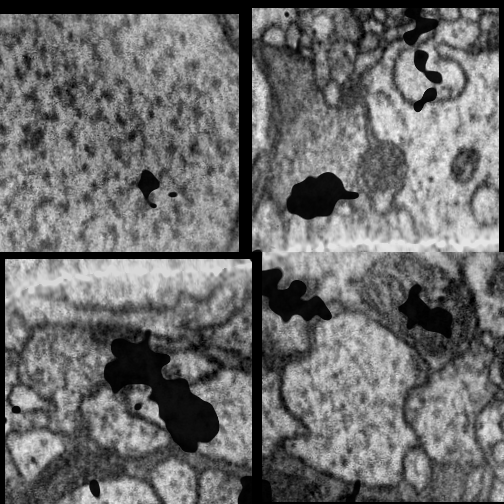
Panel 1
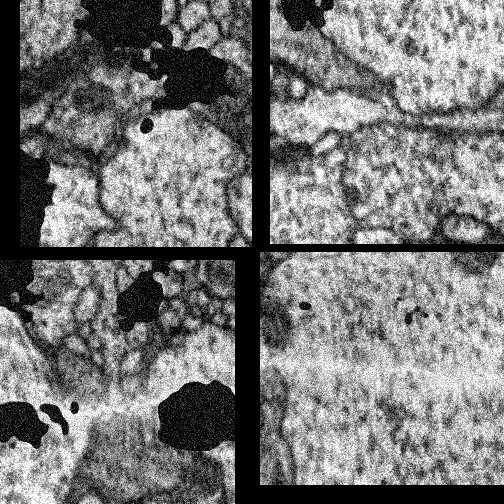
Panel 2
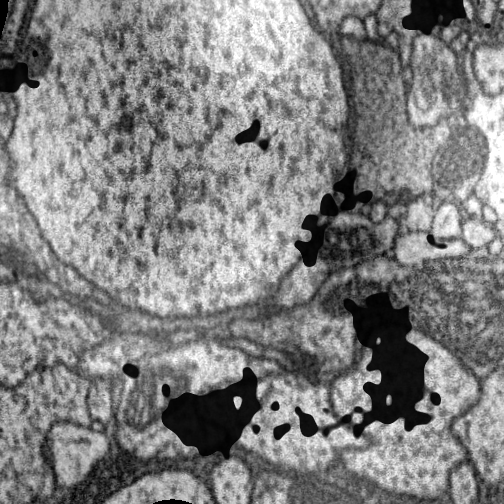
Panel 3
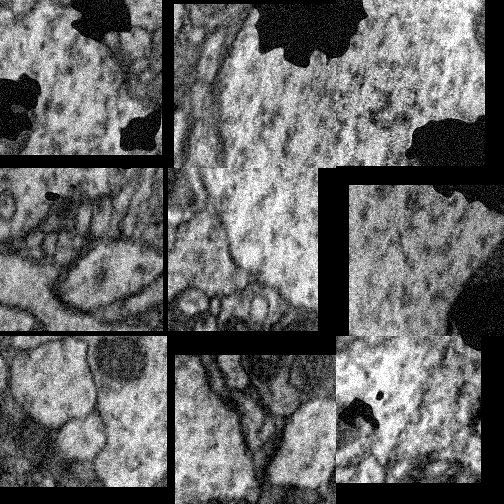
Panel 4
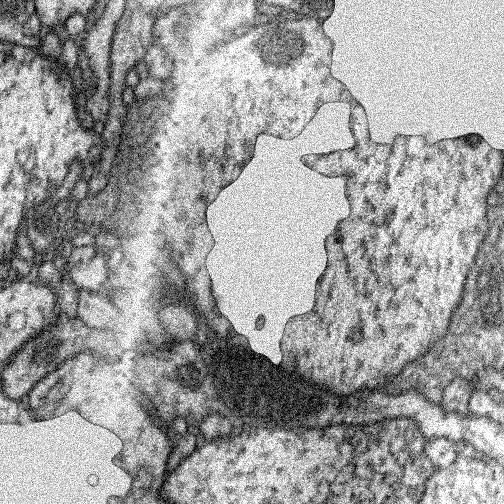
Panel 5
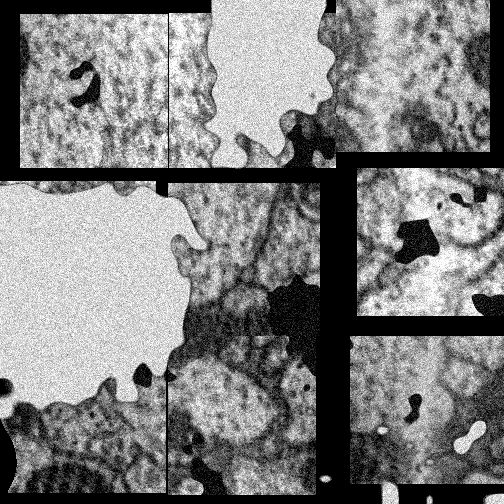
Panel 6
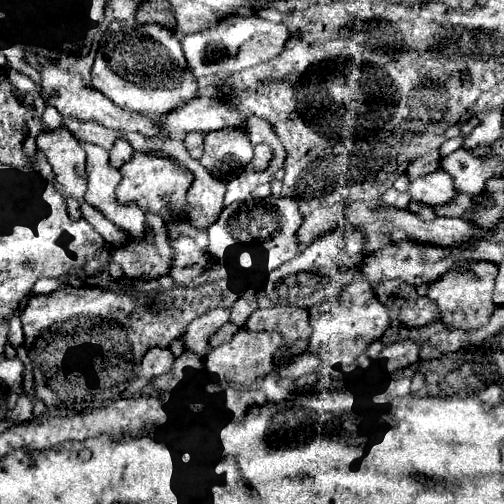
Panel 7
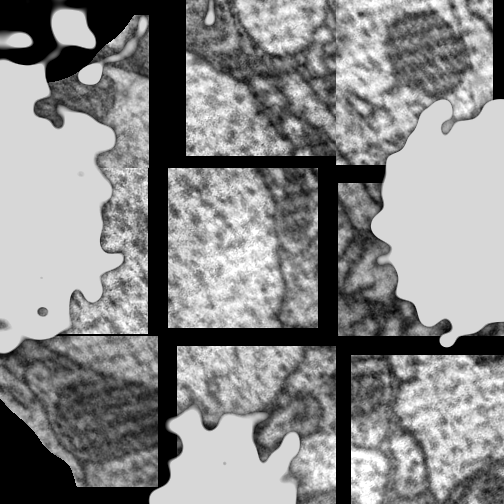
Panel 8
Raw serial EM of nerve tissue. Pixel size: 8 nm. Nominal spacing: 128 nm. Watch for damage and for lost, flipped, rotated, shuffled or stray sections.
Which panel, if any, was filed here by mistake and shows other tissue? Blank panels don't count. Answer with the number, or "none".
7

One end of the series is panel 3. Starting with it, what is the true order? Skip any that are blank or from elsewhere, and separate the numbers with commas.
3, 1, 2, 5, 6, 4, 8

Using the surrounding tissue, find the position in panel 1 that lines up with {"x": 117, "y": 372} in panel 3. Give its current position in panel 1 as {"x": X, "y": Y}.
{"x": 68, "y": 372}

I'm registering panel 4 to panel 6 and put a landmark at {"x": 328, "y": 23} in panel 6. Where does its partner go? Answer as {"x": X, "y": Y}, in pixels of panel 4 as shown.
{"x": 180, "y": 43}

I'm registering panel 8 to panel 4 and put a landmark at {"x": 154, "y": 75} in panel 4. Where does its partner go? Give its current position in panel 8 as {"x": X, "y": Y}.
{"x": 310, "y": 86}

